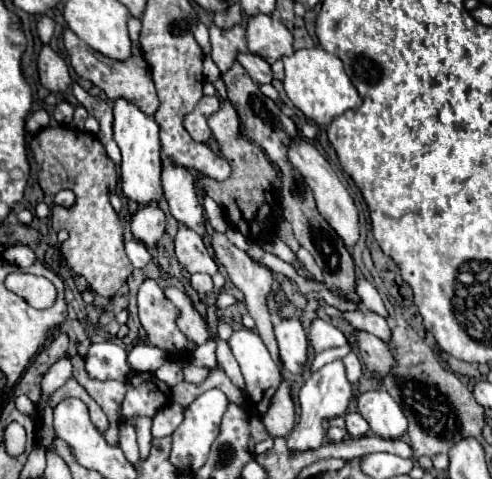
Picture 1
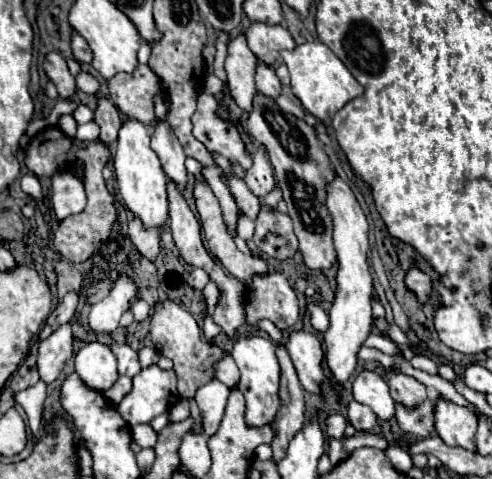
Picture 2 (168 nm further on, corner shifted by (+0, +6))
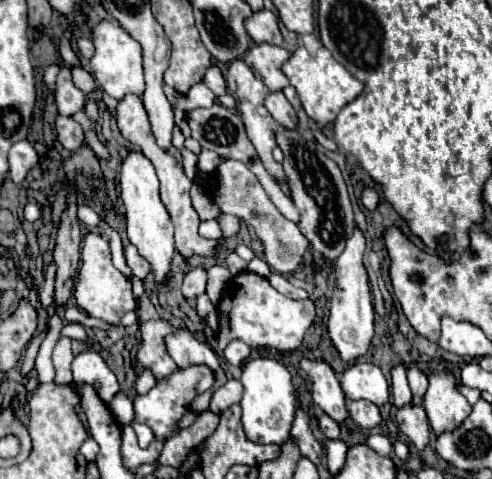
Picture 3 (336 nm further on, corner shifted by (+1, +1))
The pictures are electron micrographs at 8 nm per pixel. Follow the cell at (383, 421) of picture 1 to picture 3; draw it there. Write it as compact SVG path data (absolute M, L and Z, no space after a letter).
M354 363L340 375L340 385L348 399L366 399L382 405L390 399L390 387L382 371L372 363Z

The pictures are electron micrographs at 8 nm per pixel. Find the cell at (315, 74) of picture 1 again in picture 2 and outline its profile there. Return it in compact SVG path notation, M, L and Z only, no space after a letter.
M321 40L295 46L293 50L281 52L281 56L291 74L291 92L301 100L307 112L311 112L315 118L319 118L325 124L329 124L331 118L349 100L359 98L363 94L361 84L353 78L353 74L345 68L345 64Z

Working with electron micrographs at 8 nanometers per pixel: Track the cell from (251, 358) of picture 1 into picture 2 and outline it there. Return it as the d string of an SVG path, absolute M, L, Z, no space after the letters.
M243 336L243 338L237 338L233 342L231 356L241 370L241 382L239 382L237 388L243 392L243 396L247 400L245 422L249 426L269 424L279 410L277 388L279 388L279 374L281 374L273 342L269 338L263 338L263 336Z

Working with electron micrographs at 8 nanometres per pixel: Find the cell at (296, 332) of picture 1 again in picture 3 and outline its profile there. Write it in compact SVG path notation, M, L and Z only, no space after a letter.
M302 361L302 371L312 383L312 399L316 407L320 407L326 415L330 415L336 423L344 423L348 417L348 409L344 403L344 391L338 383L338 377L324 361Z

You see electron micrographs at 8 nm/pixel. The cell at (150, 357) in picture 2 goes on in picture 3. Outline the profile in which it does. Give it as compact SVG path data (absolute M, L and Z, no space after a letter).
M144 369L140 373L140 377L136 379L136 393L138 395L146 395L154 385L156 385L156 379L152 377L152 373L148 373L148 369Z

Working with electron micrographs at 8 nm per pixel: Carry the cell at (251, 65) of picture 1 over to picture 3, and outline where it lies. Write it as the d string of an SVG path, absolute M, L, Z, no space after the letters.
M268 93L266 97L266 109L270 111L270 115L286 129L298 129L298 117L294 107L288 103L288 99L284 97L284 93Z

